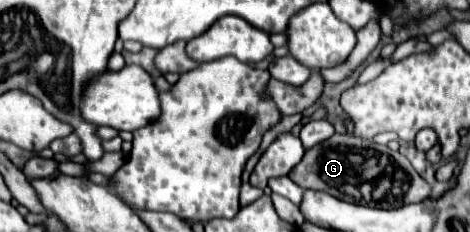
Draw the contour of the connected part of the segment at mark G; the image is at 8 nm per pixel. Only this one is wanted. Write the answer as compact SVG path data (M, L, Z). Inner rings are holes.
M333 134L327 142L319 142L319 146L305 150L303 160L289 176L305 190L321 190L339 200L375 208L397 208L431 198L429 184L415 172L401 152L351 134Z

